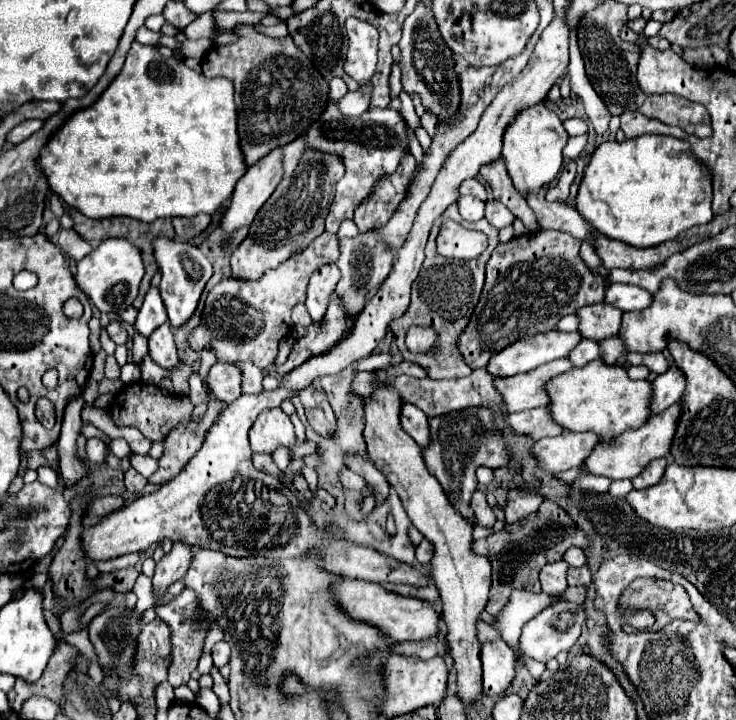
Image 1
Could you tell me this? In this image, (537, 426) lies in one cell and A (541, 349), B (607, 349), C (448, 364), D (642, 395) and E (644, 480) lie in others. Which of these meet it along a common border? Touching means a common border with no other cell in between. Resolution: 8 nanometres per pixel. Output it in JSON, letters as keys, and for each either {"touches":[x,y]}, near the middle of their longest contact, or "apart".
{"A":"apart","B":"apart","C":"apart","D":{"touches":[552,419]},"E":"apart"}

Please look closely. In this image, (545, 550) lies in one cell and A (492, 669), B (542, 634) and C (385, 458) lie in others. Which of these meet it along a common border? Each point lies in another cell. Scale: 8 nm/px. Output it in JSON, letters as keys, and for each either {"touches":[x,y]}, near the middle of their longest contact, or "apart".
{"A":"apart","B":"apart","C":{"touches":[491,571]}}

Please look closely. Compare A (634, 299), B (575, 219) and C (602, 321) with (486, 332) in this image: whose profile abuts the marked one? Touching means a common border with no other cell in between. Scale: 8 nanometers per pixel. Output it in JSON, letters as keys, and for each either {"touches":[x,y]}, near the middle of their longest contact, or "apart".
{"A":{"touches":[604,293]},"B":{"touches":[563,231]},"C":{"touches":[587,305]}}

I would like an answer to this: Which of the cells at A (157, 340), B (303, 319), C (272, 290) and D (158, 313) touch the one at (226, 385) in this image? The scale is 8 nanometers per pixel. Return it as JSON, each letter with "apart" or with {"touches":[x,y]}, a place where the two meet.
{"A":"apart","B":"apart","C":{"touches":[226,362]},"D":"apart"}

